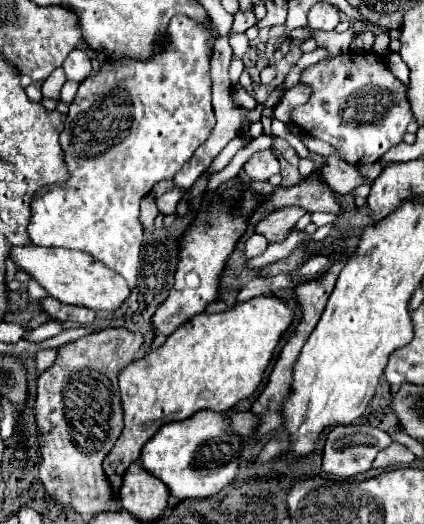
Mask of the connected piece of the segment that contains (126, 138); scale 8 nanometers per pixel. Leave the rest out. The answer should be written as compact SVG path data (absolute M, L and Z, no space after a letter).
M174 16L168 26L168 40L160 44L158 52L150 60L104 60L98 76L86 78L70 112L64 120L60 144L64 150L66 166L72 174L64 184L46 186L36 192L32 202L32 220L28 234L34 246L60 246L68 250L82 250L104 262L114 272L122 274L134 288L136 272L140 266L142 224L140 224L140 200L160 180L170 180L190 160L194 150L210 136L216 120L210 102L210 56L208 40L218 36L210 24L194 24L186 16Z

